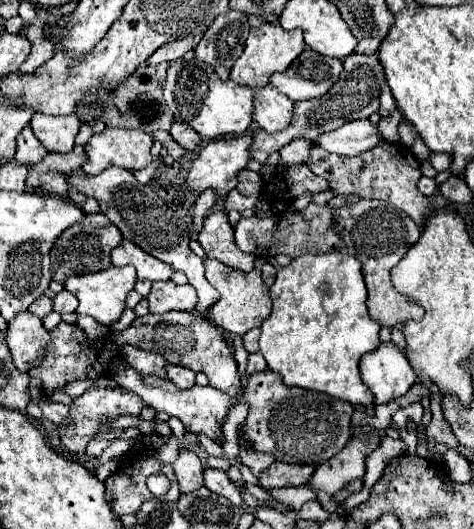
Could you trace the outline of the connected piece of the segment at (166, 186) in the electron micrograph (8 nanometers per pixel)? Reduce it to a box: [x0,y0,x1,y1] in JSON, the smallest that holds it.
[67,162,219,316]

